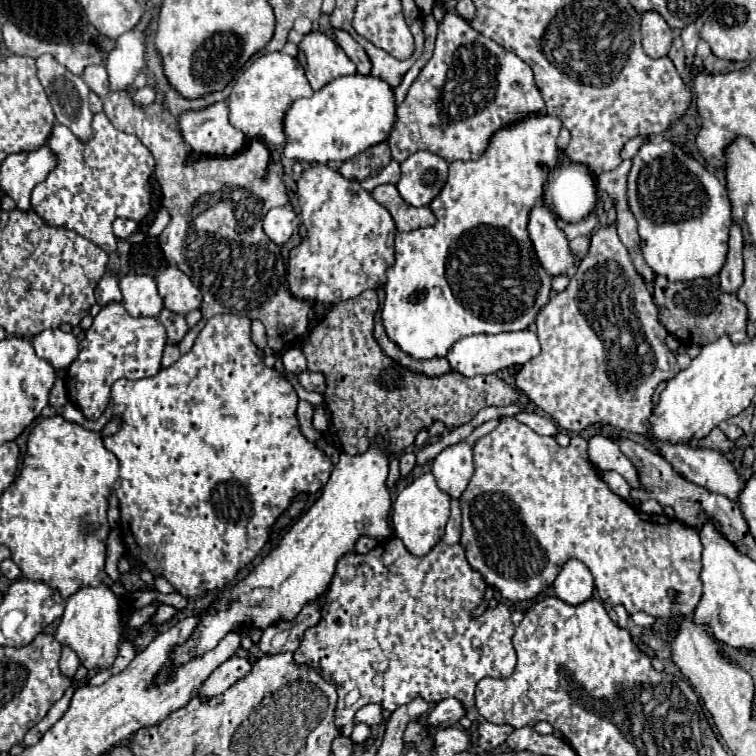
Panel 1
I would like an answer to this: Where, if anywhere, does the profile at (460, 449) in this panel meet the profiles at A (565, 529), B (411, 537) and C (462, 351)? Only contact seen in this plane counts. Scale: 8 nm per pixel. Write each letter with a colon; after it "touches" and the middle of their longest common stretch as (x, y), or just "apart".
A: touches (473, 460)
B: touches (439, 486)
C: apart

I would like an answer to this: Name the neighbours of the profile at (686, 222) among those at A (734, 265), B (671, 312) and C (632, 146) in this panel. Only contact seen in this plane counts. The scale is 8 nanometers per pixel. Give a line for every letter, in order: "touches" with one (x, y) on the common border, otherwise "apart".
A: touches (727, 248)
B: touches (681, 281)
C: touches (640, 147)

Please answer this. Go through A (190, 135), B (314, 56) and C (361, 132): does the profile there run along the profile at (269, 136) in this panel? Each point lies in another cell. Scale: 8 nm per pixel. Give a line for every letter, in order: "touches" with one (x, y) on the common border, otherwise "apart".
A: touches (233, 125)
B: touches (305, 74)
C: touches (287, 111)

